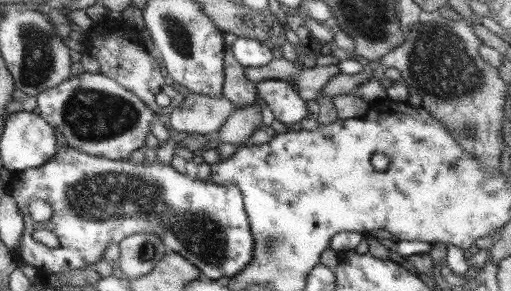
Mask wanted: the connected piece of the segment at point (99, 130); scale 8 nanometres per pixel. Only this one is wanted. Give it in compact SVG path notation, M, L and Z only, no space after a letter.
M80 71L56 87L46 88L37 95L37 106L40 109L39 118L44 119L60 135L64 135L70 147L92 157L104 157L112 161L128 160L135 149L145 144L156 115L139 97L101 72Z

